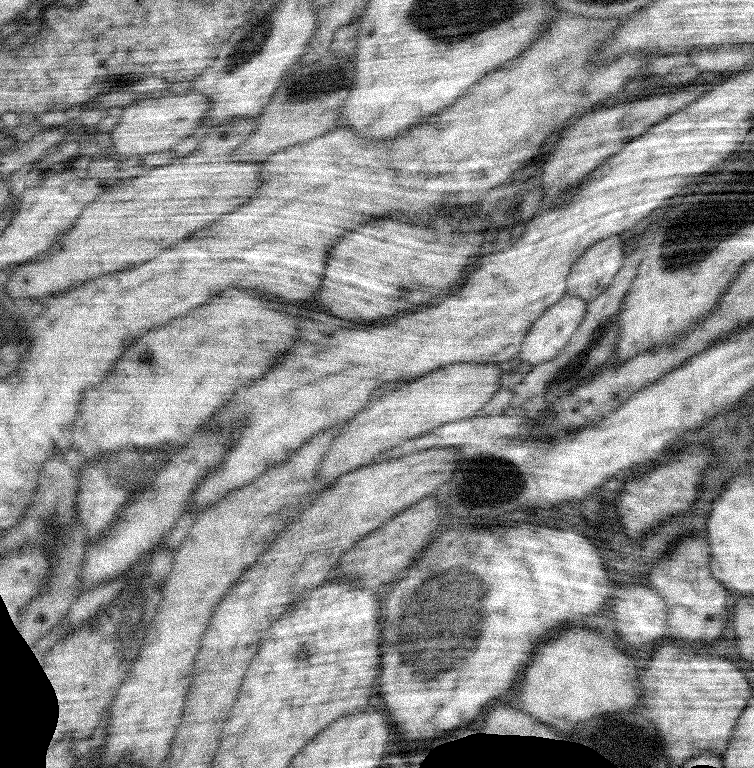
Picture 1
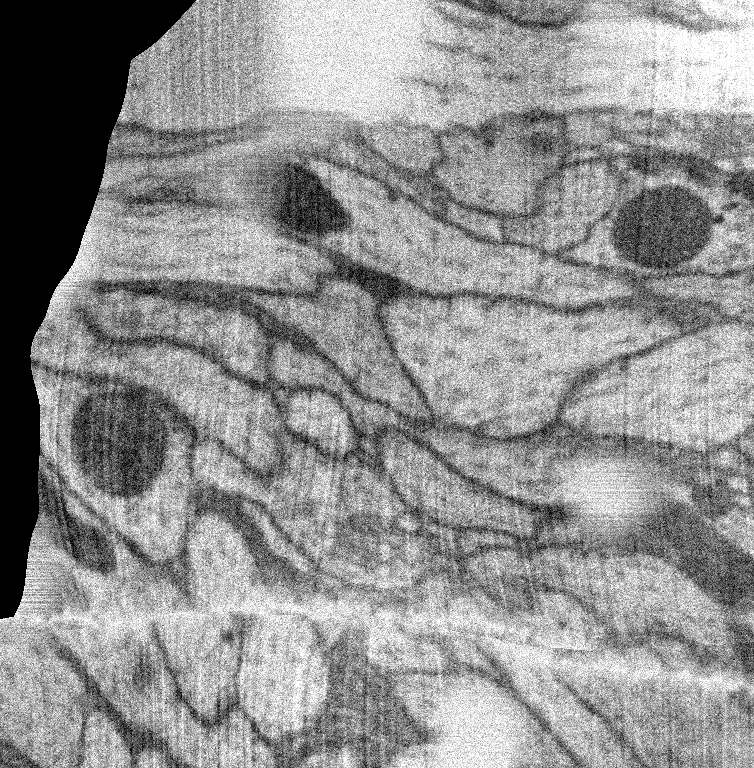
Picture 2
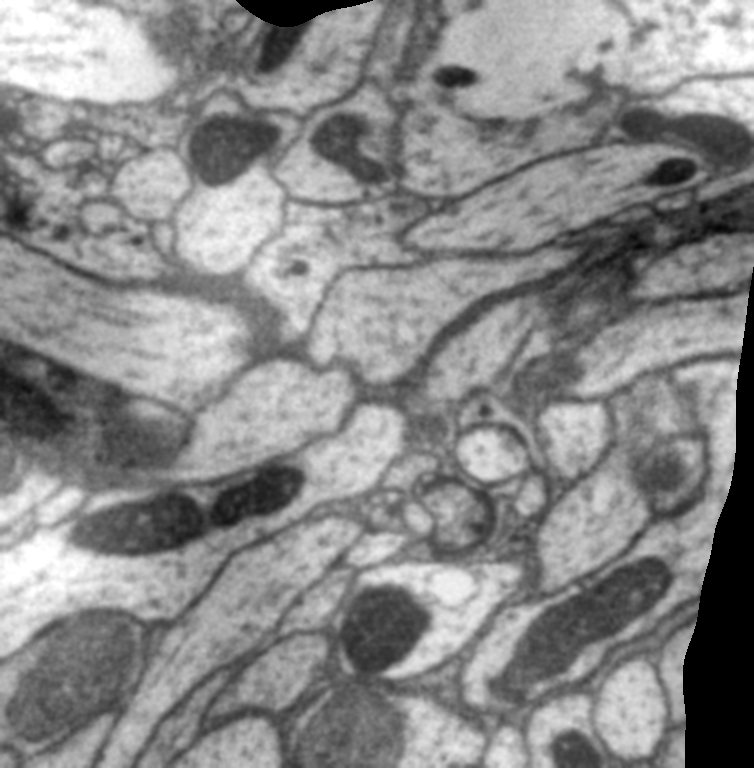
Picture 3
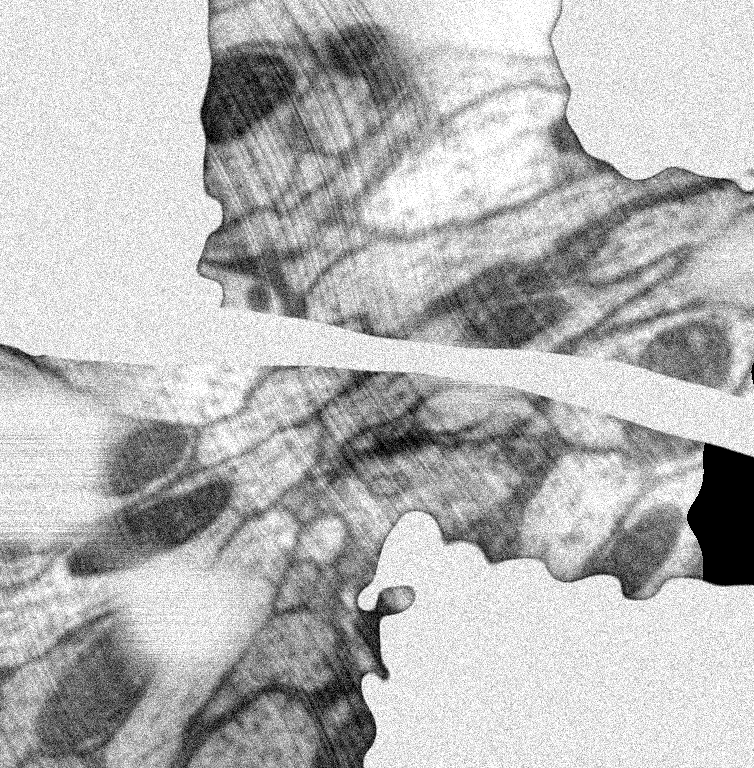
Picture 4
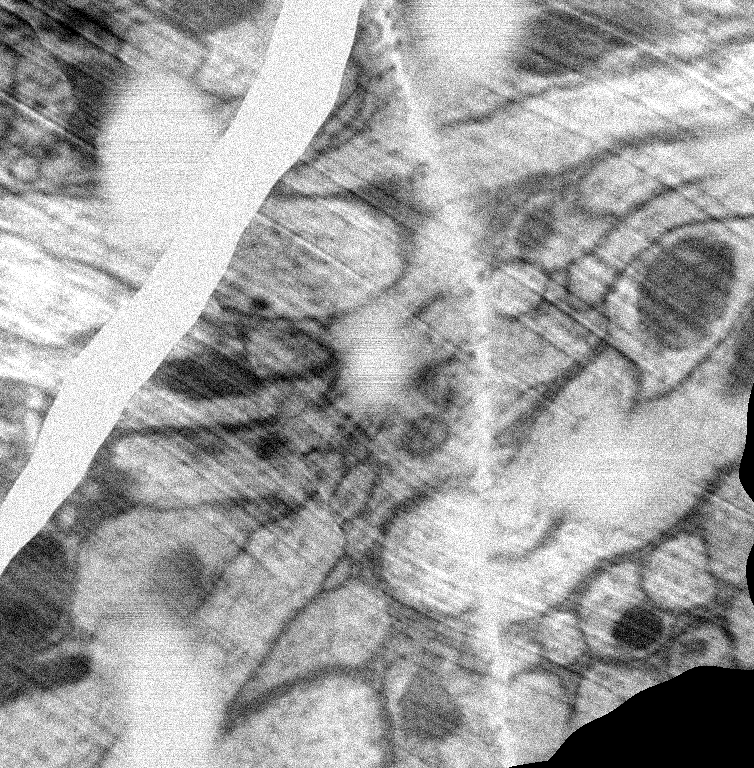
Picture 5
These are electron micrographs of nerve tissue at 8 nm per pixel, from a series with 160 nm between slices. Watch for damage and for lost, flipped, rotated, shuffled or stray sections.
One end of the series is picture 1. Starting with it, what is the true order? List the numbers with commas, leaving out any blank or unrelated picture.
1, 3, 4, 5, 2

